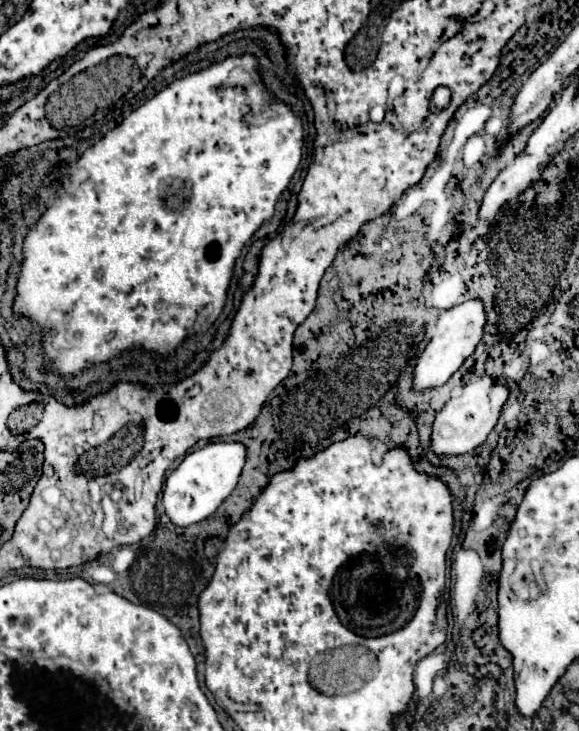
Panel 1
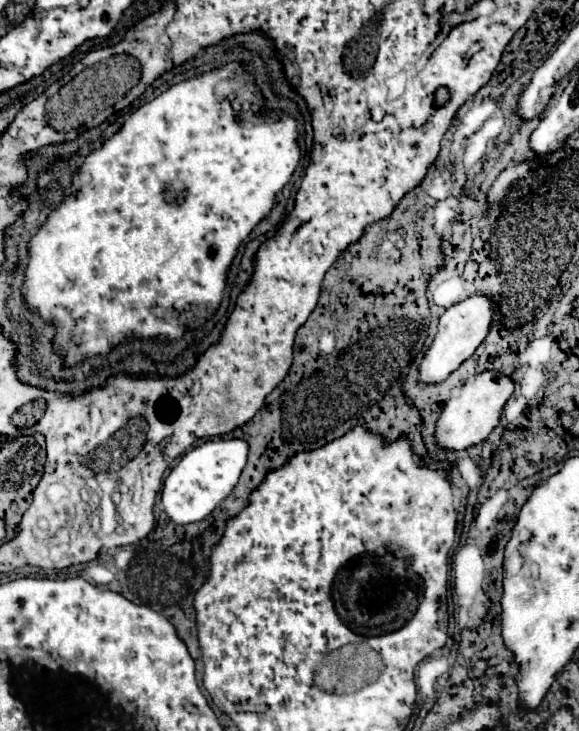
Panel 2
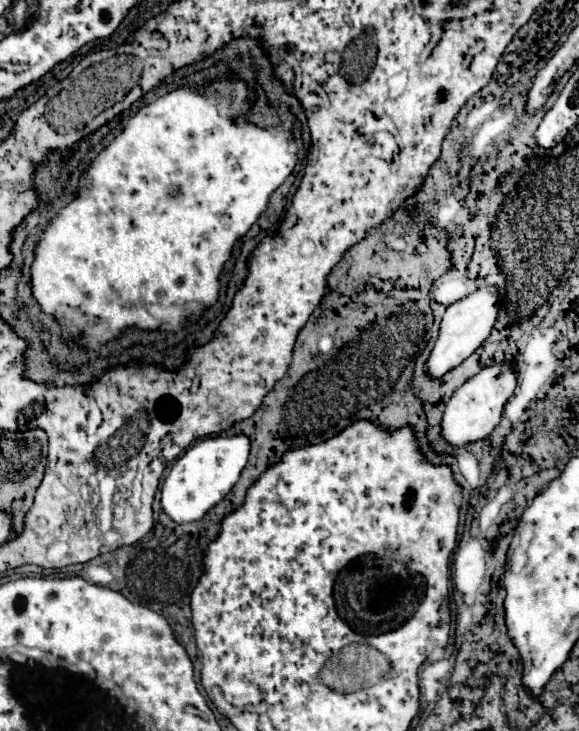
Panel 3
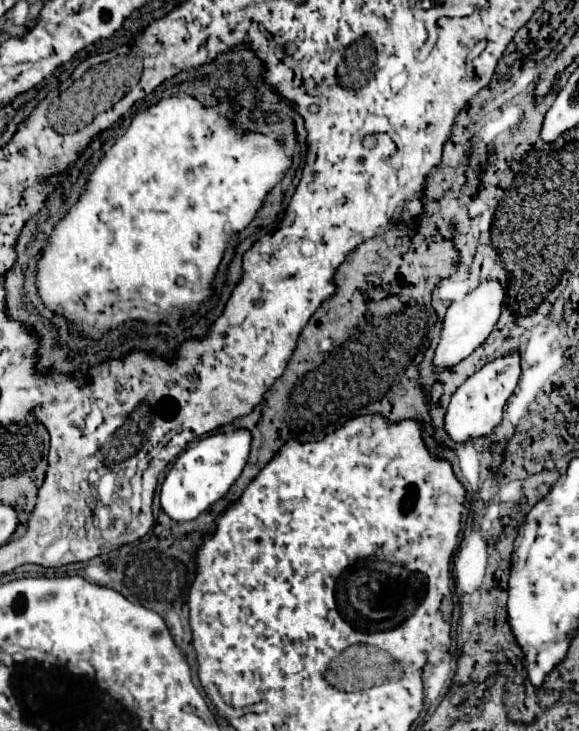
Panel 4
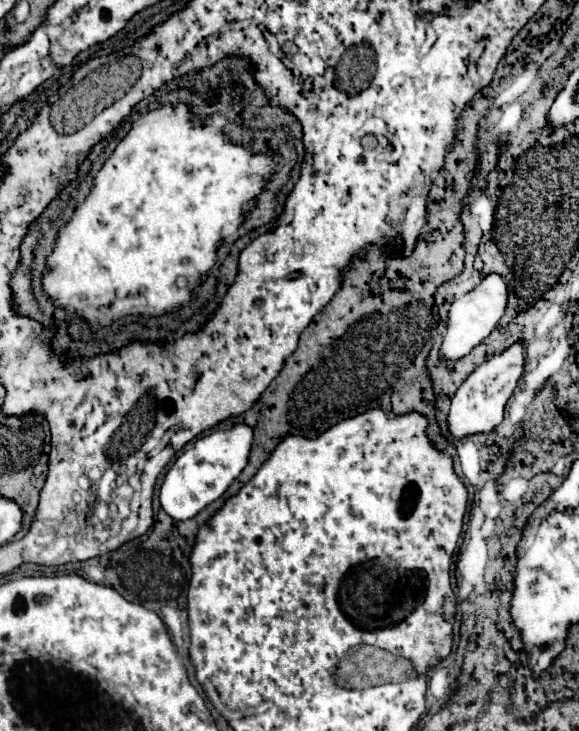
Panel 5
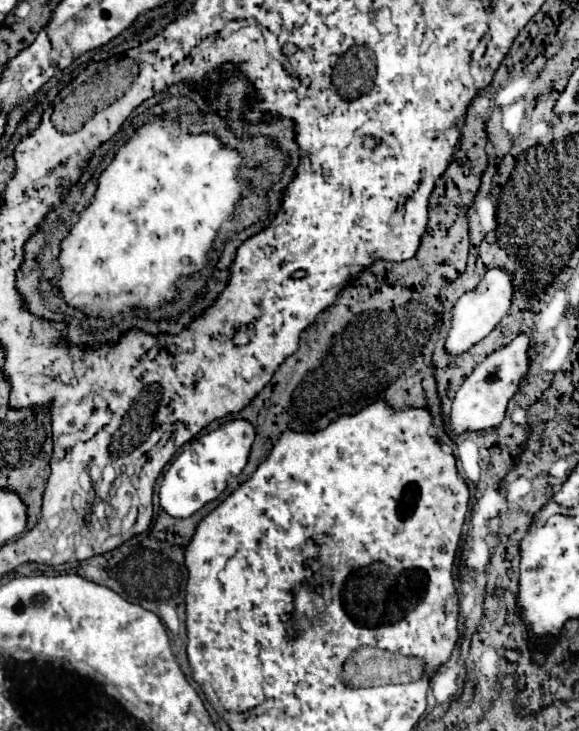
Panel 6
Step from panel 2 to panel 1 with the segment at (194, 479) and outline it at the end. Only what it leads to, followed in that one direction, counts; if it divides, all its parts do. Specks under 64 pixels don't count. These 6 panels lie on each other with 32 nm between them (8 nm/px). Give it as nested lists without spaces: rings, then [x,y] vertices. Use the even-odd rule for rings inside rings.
[[[210,442],[208,446],[196,452],[190,452],[164,484],[162,504],[172,524],[186,528],[190,524],[196,524],[212,516],[216,508],[226,500],[226,496],[234,490],[238,476],[242,472],[244,460],[246,460],[246,448],[238,442],[232,442],[232,444]]]

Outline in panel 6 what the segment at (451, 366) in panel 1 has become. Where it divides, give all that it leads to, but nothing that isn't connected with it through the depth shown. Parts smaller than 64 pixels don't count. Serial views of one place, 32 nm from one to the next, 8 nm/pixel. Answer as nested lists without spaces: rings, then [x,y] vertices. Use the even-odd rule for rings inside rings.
[[[498,268],[488,270],[484,274],[482,282],[474,290],[460,296],[458,302],[454,304],[454,308],[452,308],[452,326],[448,330],[444,350],[452,356],[458,356],[458,354],[468,352],[482,338],[486,338],[498,326],[498,322],[508,314],[512,292],[514,292],[512,278],[502,278],[502,270],[498,270]]]

